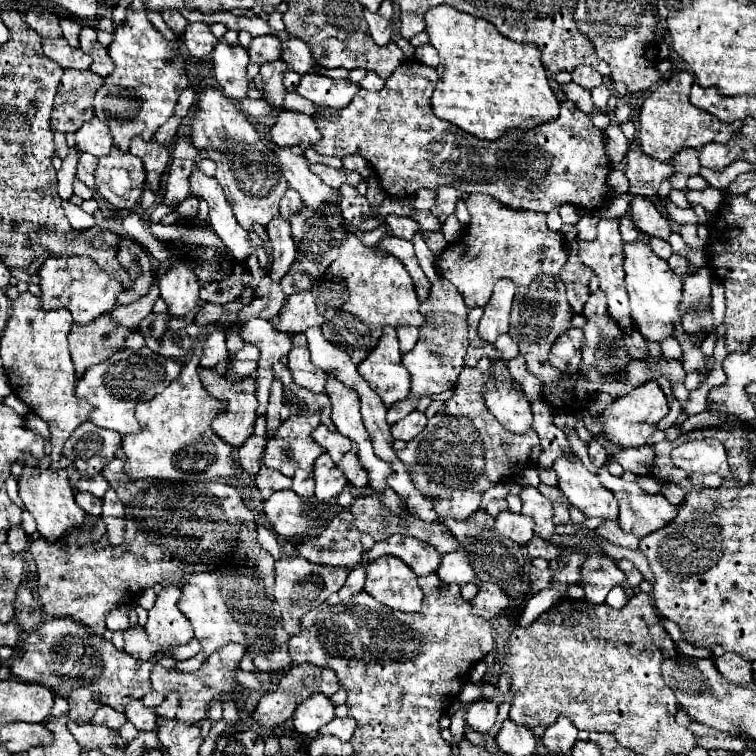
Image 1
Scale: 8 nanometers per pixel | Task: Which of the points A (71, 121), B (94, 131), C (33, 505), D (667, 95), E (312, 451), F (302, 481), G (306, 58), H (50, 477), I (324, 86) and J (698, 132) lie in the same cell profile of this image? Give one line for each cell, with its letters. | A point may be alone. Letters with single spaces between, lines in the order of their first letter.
A
B
C H
D J
E
F
G
I

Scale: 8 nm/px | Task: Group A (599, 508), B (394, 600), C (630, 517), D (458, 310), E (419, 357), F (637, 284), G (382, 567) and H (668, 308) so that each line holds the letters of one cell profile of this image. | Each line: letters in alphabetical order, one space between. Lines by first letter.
A
B G
C
D E
F H

